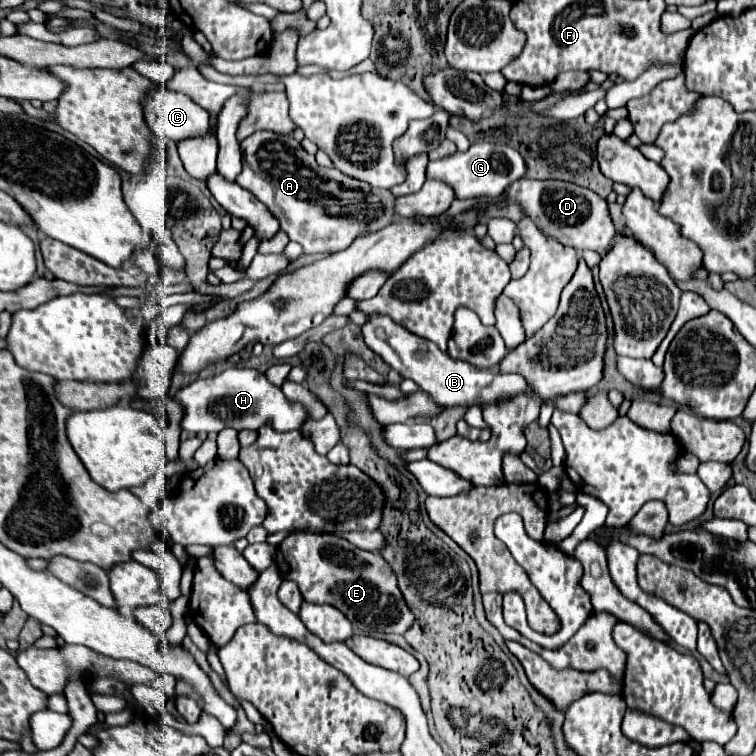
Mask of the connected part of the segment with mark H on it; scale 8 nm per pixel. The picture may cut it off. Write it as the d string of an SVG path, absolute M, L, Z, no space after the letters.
M230 368L214 378L200 378L180 388L174 394L174 400L184 408L180 426L188 432L220 432L224 428L256 430L260 424L264 424L264 420L272 420L280 432L288 432L300 430L302 422L308 418L300 404L288 402L282 390L272 386L266 376L254 368Z

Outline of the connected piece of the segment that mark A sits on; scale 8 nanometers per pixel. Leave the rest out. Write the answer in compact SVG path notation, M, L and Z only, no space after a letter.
M258 130L242 140L240 148L242 172L236 182L276 212L282 230L304 248L304 254L336 252L338 244L352 244L360 234L372 234L396 220L396 196L390 190L320 166L292 136Z

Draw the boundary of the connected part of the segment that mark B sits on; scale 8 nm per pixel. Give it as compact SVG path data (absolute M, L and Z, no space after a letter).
M370 314L368 322L362 326L364 342L380 354L402 378L412 378L424 392L430 394L430 398L440 406L490 406L500 404L506 400L512 400L520 394L532 394L530 384L520 374L502 374L498 370L480 370L464 360L454 360L446 352L440 352L436 344L430 340L416 336L408 332L404 326L392 322L388 316Z

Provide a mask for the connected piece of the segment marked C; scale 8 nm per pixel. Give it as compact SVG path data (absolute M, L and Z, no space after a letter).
M158 88L144 100L144 118L160 138L172 142L188 138L204 138L210 134L210 114L194 104L188 96Z

